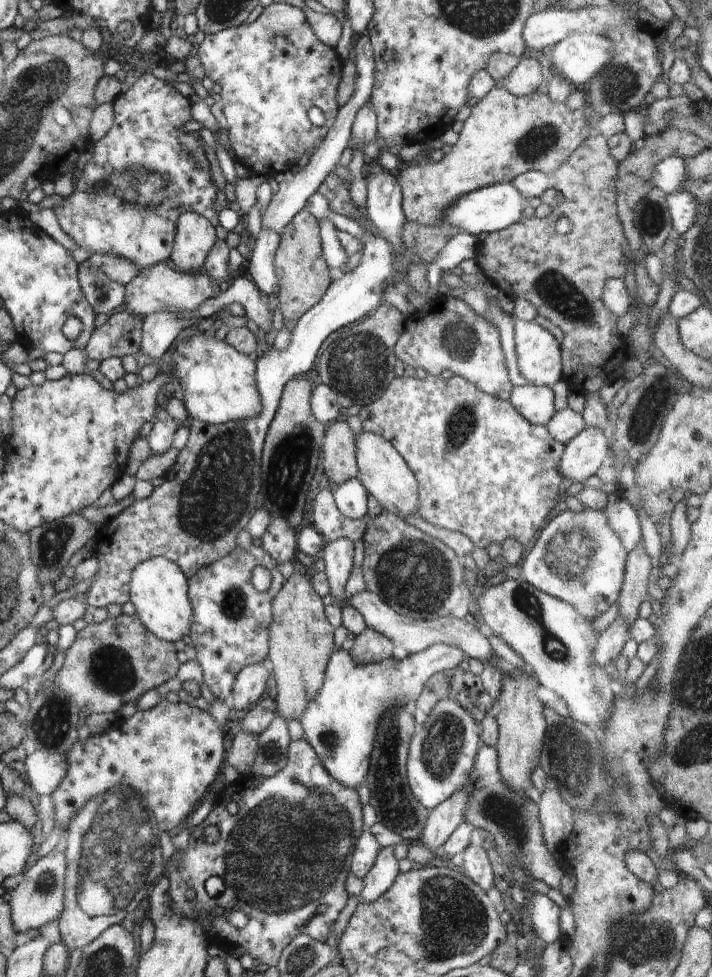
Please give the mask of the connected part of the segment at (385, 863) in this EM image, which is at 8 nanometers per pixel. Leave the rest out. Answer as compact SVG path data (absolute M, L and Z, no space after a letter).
M392 847L381 848L379 850L374 866L363 878L362 901L365 903L375 901L392 886L392 883L400 872L398 861L401 853L399 849Z

